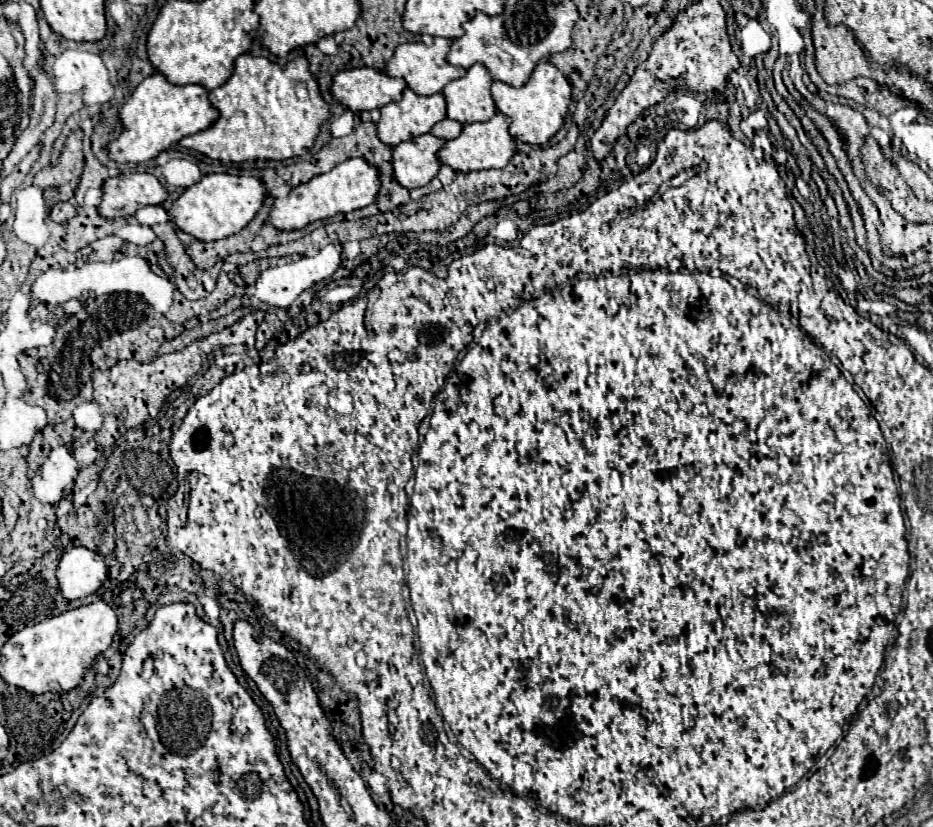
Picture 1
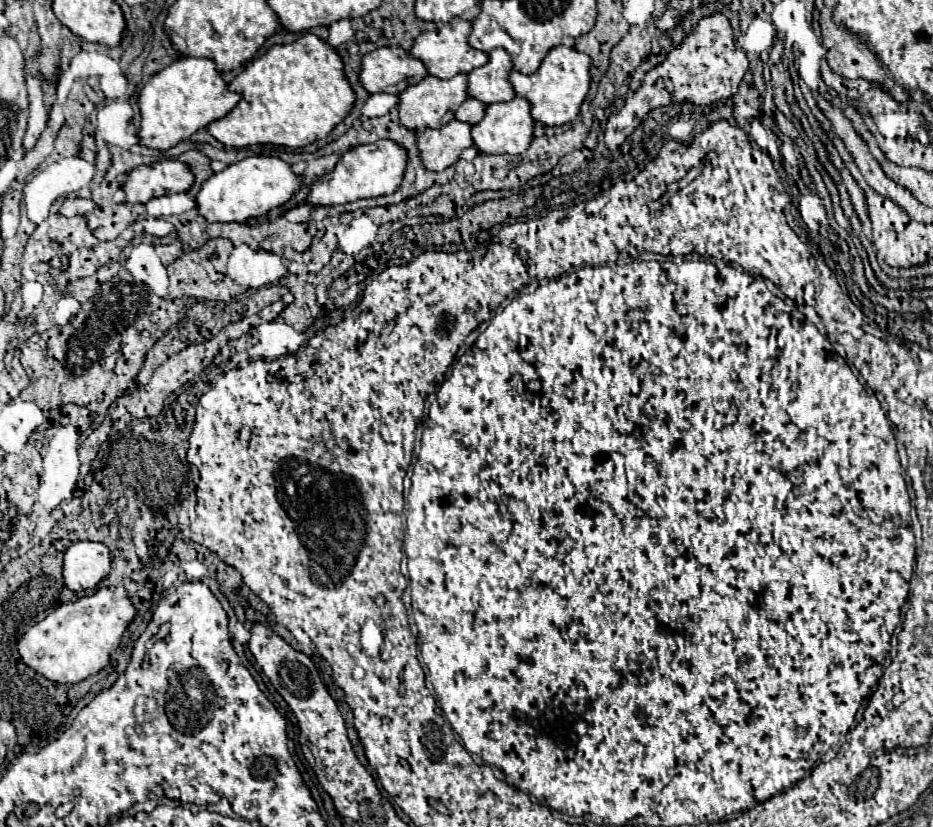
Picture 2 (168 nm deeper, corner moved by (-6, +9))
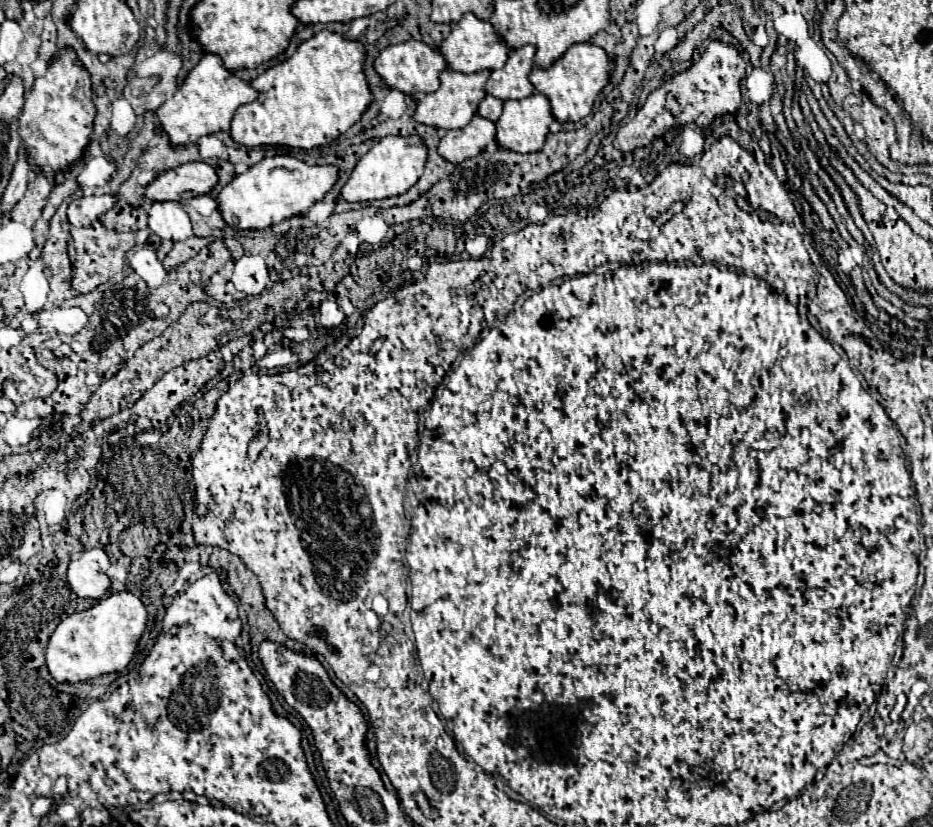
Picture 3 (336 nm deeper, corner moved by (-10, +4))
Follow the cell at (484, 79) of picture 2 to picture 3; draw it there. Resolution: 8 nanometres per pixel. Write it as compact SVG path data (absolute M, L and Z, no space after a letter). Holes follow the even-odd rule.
M526 45L520 49L514 49L508 63L492 71L488 83L486 83L486 93L506 101L506 99L524 99L534 93L534 85L528 79L528 73L534 67L534 45Z

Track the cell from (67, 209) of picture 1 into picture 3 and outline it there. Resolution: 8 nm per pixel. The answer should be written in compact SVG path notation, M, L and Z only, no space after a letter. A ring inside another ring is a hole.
M112 193L74 199L68 207L68 219L74 227L86 227L92 221L100 219L106 211L110 211L116 205L116 201L118 201L118 197Z

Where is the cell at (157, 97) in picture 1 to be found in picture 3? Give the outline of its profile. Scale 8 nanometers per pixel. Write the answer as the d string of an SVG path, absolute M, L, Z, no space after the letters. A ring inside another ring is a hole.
M206 53L202 61L188 73L182 87L158 107L156 115L158 115L160 127L170 135L170 141L174 145L190 145L204 135L228 131L236 109L244 103L254 101L256 97L258 97L258 91L254 91L254 87L248 81L228 71L218 55Z

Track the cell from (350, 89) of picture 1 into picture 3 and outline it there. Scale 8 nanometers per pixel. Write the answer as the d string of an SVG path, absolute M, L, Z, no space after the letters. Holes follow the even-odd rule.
M410 39L410 41L398 43L398 45L386 47L374 61L374 69L384 79L386 87L398 89L406 95L418 95L418 93L426 95L440 87L438 75L446 69L446 59L436 47L430 47L428 43L418 43L418 41Z

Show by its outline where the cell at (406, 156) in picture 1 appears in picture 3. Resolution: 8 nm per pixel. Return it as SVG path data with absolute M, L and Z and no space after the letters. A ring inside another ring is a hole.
M476 115L466 127L444 131L438 153L450 163L460 163L484 151L484 147L494 141L494 135L496 123Z

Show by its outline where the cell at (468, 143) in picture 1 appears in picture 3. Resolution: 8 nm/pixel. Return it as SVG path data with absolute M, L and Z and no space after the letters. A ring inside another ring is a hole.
M542 93L518 101L506 101L504 111L496 121L496 141L500 147L518 153L540 151L550 133L552 121L550 101Z

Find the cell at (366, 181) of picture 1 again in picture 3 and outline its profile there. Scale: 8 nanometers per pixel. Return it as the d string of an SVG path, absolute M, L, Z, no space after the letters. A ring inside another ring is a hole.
M388 135L382 137L374 147L358 161L352 177L342 187L342 199L346 201L374 201L406 193L422 175L428 159L426 143L418 135Z

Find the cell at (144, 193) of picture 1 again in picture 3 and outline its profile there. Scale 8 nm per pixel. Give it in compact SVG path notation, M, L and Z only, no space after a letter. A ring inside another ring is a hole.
M192 161L164 171L144 189L144 195L150 201L186 201L210 193L216 183L218 175L214 167L204 161Z

